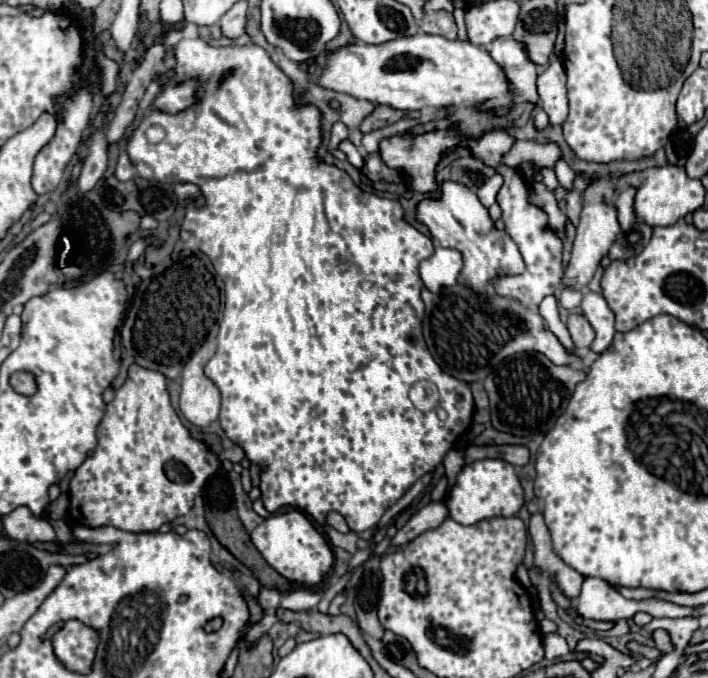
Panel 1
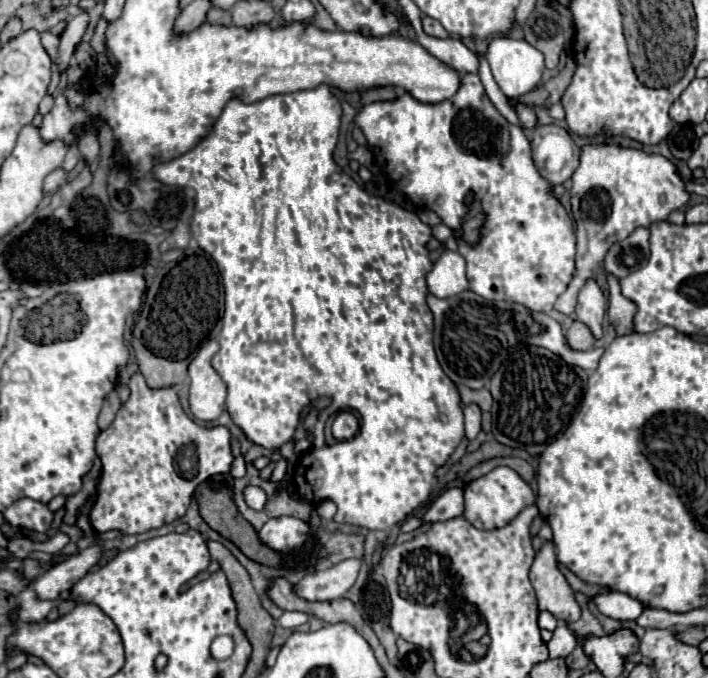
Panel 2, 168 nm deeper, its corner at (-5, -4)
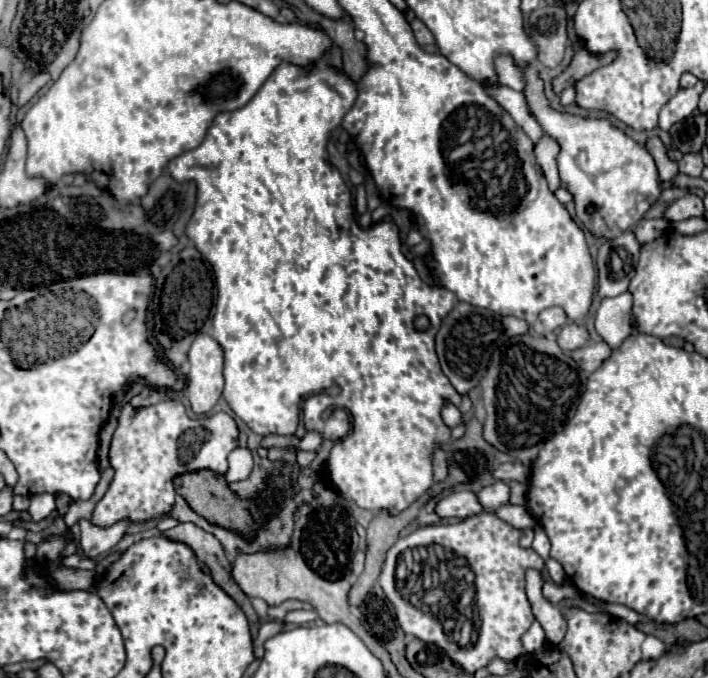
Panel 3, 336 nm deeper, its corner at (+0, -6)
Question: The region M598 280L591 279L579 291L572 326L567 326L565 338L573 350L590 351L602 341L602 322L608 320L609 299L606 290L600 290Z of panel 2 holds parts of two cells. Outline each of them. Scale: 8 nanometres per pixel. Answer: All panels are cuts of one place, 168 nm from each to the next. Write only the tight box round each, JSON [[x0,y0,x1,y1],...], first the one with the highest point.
[[574,279,609,341],[565,318,599,351]]

